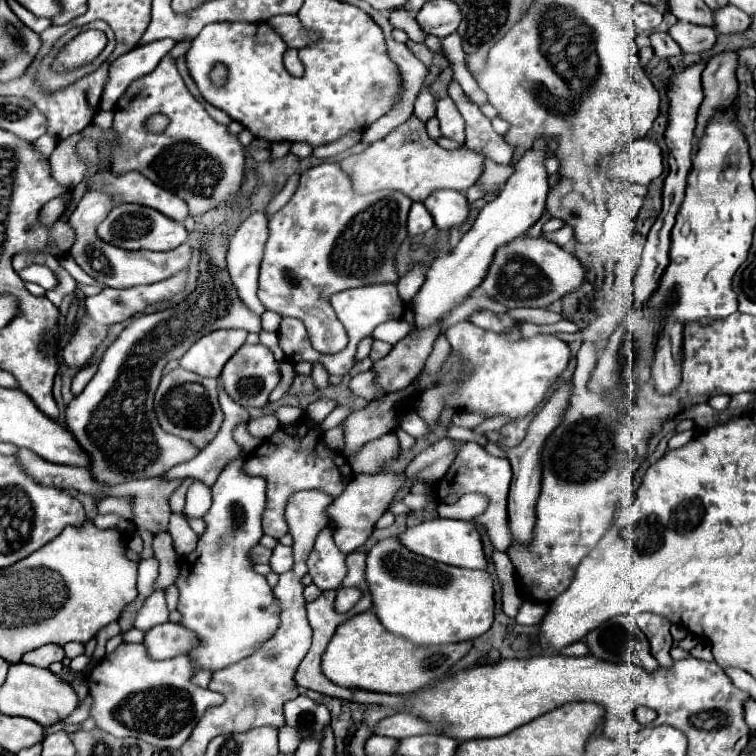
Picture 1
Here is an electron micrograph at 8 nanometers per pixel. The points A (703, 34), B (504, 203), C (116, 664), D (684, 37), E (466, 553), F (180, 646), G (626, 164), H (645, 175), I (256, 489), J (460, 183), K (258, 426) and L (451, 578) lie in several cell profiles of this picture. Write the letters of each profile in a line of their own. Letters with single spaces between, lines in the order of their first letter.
A D
B
C
E
F
G H
I
J
K
L

